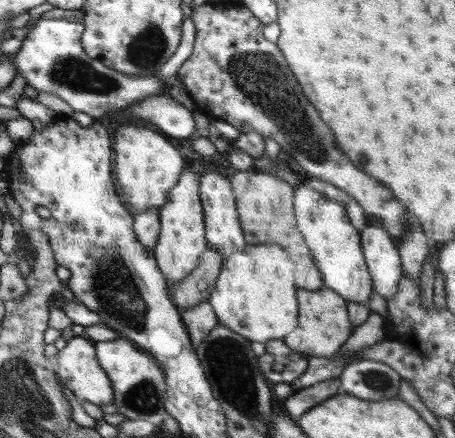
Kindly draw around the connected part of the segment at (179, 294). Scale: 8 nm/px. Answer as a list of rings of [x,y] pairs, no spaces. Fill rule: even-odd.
[[[210,247],[199,260],[199,266],[187,279],[171,284],[171,299],[175,301],[176,308],[183,312],[209,300],[223,262],[224,258],[221,254]]]

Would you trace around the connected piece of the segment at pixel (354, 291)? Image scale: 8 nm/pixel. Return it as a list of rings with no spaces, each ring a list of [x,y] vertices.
[[[308,185],[301,186],[295,200],[296,226],[323,274],[324,287],[338,293],[344,300],[368,305],[368,298],[372,294],[372,278],[364,264],[363,246],[360,246],[361,234],[359,229],[350,224],[346,207]]]

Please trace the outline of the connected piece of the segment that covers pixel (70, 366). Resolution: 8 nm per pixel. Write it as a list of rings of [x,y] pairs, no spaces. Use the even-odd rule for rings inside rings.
[[[86,336],[72,337],[57,353],[58,376],[64,386],[72,390],[74,396],[97,405],[107,405],[115,398],[114,385],[107,371],[99,364],[98,354],[94,354],[94,344]]]

